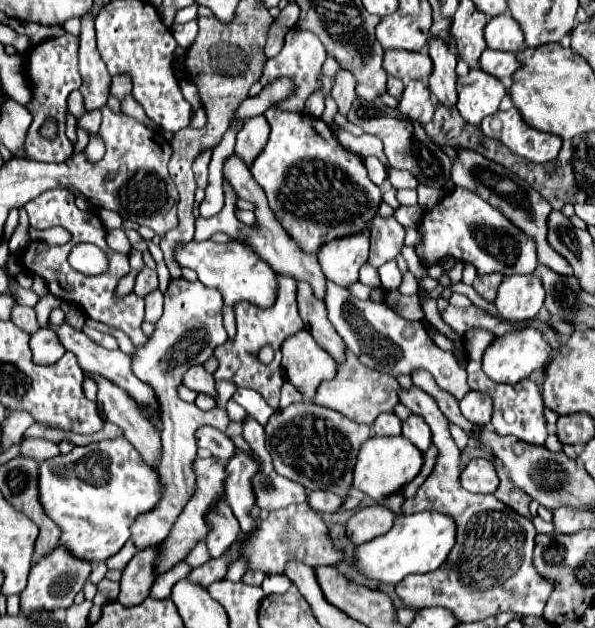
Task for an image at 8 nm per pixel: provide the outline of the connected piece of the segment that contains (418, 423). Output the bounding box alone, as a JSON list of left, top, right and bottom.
[402,415,432,453]

